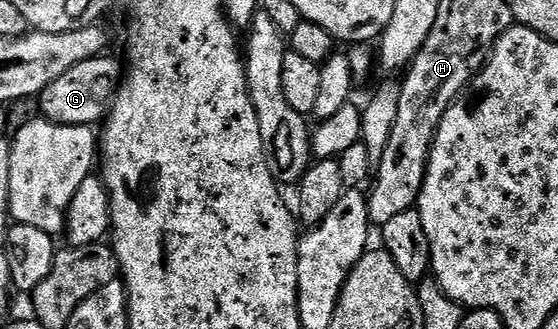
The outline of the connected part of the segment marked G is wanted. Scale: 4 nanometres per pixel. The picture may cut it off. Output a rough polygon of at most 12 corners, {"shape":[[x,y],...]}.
{"shape":[[88,58],[39,95],[40,113],[93,126],[122,81],[115,59]]}

